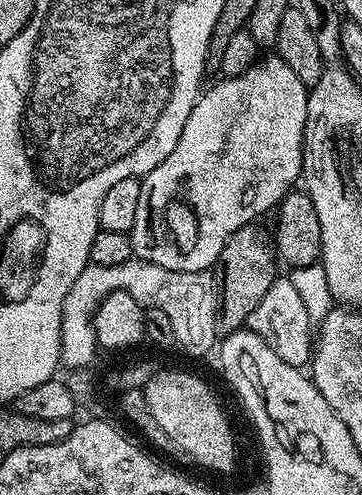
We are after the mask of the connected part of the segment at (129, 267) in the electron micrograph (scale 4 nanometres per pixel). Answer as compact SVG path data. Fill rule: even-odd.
M132 258L124 261L124 265L96 265L87 263L86 268L76 277L76 285L68 289L68 297L64 297L62 306L62 358L61 362L67 368L89 368L99 354L98 338L94 332L94 314L96 309L112 293L123 291L136 301L141 303L143 308L155 307L163 313L168 313L172 320L172 329L177 346L183 347L190 355L206 355L215 350L216 332L214 330L214 318L218 312L218 292L216 290L216 279L210 271L177 271L176 269L164 269L164 265L152 265L143 259Z

